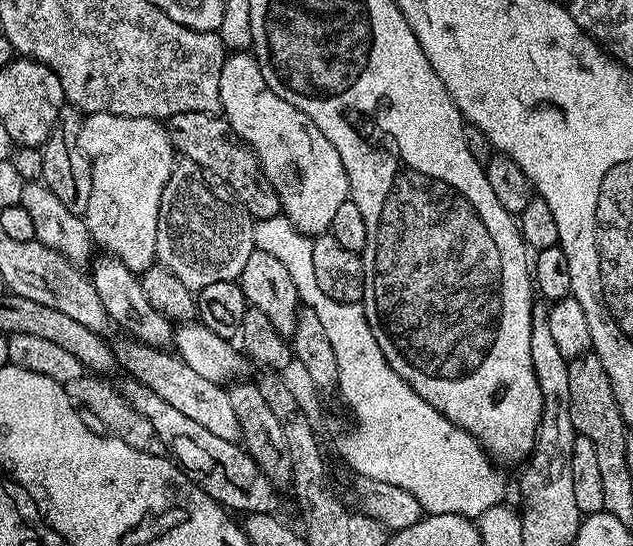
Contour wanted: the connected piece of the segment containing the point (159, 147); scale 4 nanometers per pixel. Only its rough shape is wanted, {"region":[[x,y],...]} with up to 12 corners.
{"region":[[92,113],[80,147],[99,250],[141,275],[156,258],[176,154],[152,117]]}

